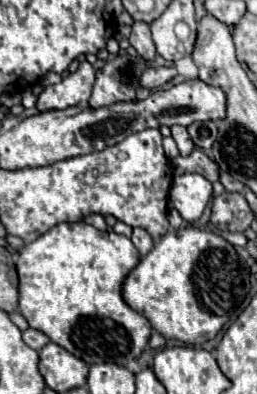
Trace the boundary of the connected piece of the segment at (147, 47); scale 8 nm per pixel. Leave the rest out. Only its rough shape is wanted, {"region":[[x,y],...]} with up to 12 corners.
{"region":[[132,23],[130,45],[144,57],[154,59],[156,47],[150,25]]}

